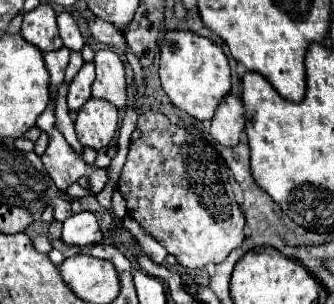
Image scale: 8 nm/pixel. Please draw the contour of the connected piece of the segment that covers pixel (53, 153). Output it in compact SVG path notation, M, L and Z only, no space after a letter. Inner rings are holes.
M50 104L48 112L44 112L44 116L40 116L40 120L36 122L38 128L42 128L44 132L50 134L50 146L42 154L42 162L50 174L50 178L54 180L54 184L60 190L66 190L78 178L90 176L90 190L94 194L98 194L106 184L106 170L94 168L88 162L84 162L84 158L80 154L76 154L72 150L72 146L64 140L64 136L58 132L54 122L56 122L56 118L54 118L54 110Z

